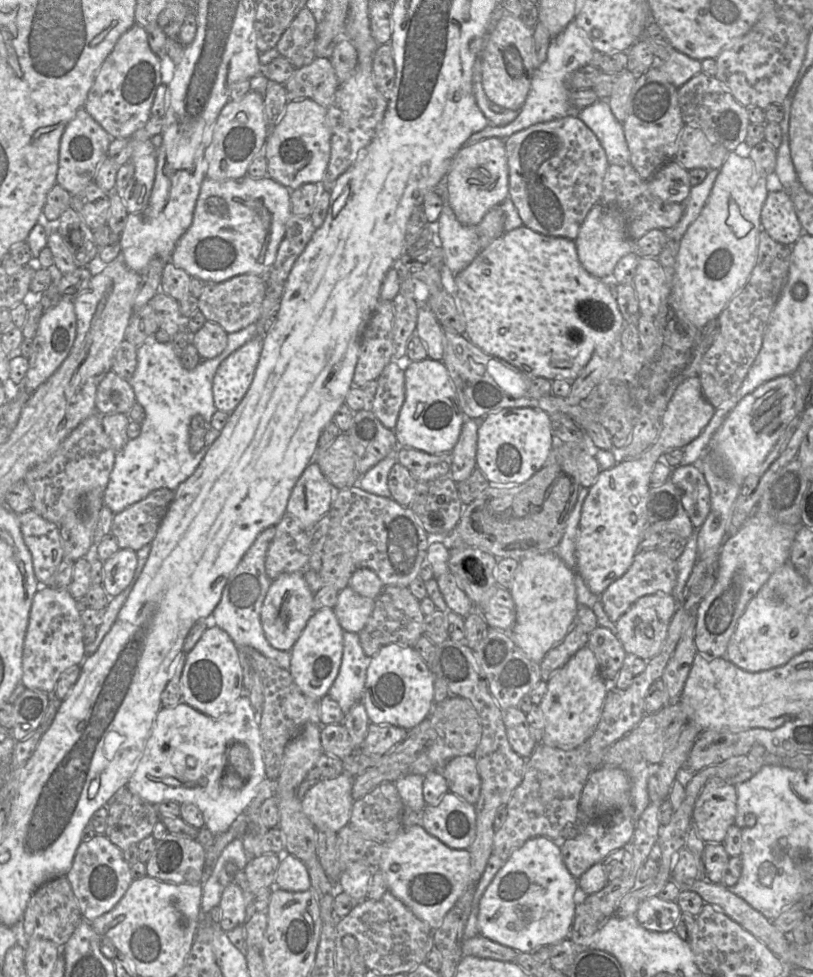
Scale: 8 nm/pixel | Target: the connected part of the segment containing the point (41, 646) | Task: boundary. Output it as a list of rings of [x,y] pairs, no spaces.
[[[41,586],[36,591],[30,609],[22,656],[21,683],[26,689],[54,694],[60,676],[81,666],[85,659],[84,626],[81,612],[76,607],[76,599],[68,589]]]

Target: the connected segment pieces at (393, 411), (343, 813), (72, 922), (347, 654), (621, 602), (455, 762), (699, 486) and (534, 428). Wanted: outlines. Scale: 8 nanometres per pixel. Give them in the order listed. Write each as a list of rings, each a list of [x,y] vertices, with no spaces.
[[[392,360],[385,366],[377,382],[372,411],[385,427],[394,429],[405,400],[404,363]]]
[[[343,771],[332,779],[322,778],[301,799],[304,814],[315,828],[338,832],[349,823],[354,777]]]
[[[65,876],[52,878],[37,888],[28,901],[22,918],[22,940],[46,939],[62,948],[82,919],[78,901],[68,879]]]
[[[343,633],[343,655],[339,672],[327,695],[336,701],[343,714],[358,701],[362,701],[366,671],[372,657],[367,657],[358,633]]]
[[[658,549],[639,551],[635,554],[629,569],[600,594],[599,600],[609,619],[615,623],[642,596],[657,593],[672,594],[676,581],[676,560],[670,559]]]
[[[472,755],[455,756],[441,769],[448,791],[474,805],[479,797],[480,778]]]
[[[679,465],[672,469],[671,481],[681,491],[681,500],[690,520],[699,529],[711,508],[710,488],[701,469],[695,465]]]
[[[531,407],[491,412],[478,428],[476,466],[491,485],[522,484],[545,464],[552,449],[550,415]]]

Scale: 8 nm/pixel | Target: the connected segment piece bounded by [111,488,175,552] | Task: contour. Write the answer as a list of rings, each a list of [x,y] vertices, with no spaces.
[[[160,488],[152,491],[146,498],[114,514],[111,535],[115,538],[119,549],[130,549],[137,552],[143,546],[150,545],[168,511],[174,495],[175,492],[168,488]]]

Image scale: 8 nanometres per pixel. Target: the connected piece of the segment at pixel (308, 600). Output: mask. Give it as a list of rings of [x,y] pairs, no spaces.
[[[303,572],[284,573],[272,580],[261,610],[262,628],[272,647],[282,651],[291,651],[315,612],[314,594]]]

